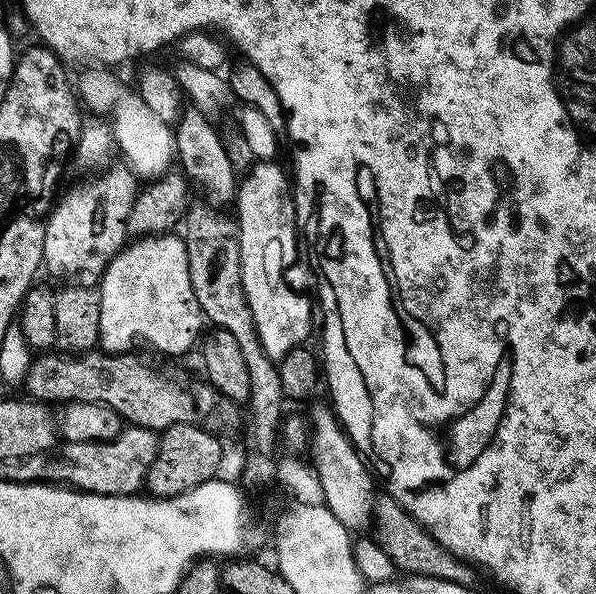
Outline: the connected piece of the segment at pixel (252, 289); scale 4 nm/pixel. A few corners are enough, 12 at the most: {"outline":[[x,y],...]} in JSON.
{"outline":[[257,161],[235,200],[243,293],[267,357],[306,342],[315,307],[289,179]]}

